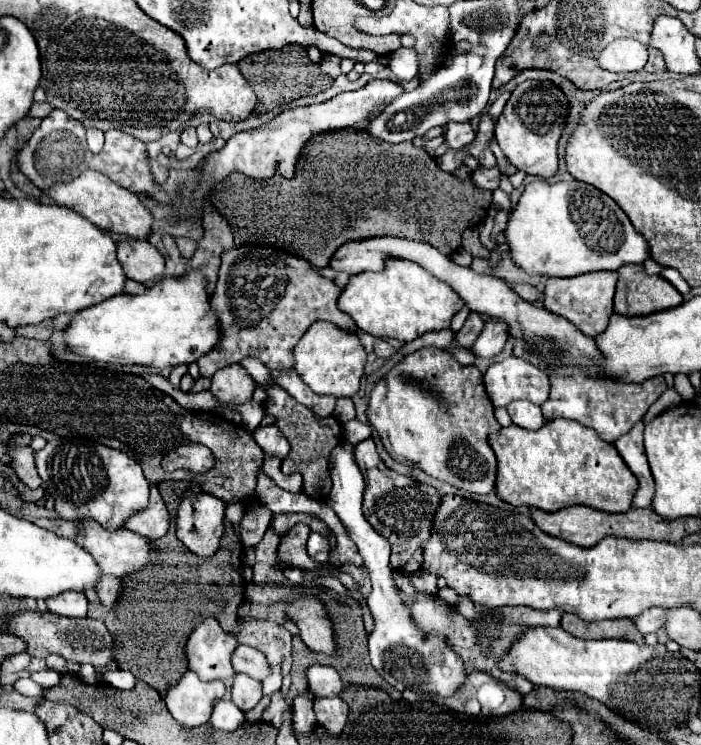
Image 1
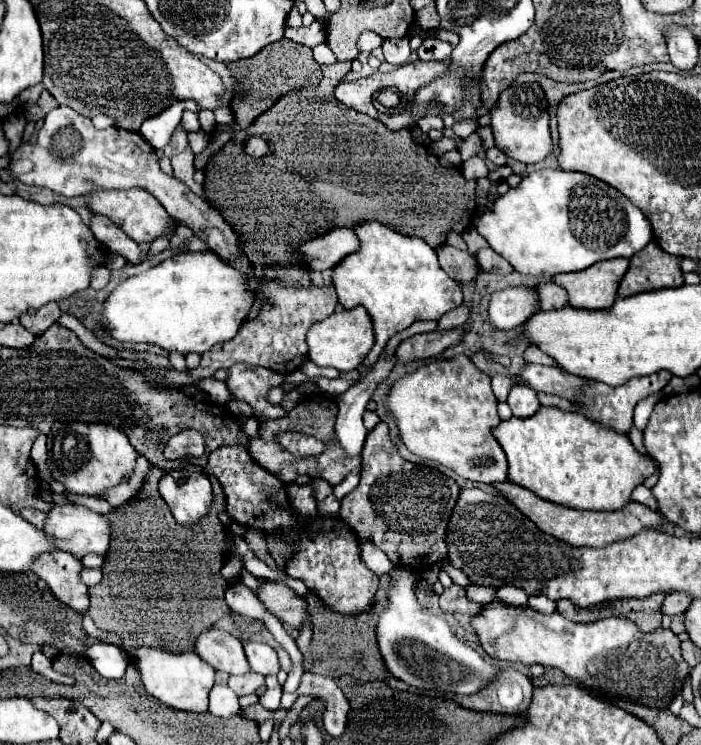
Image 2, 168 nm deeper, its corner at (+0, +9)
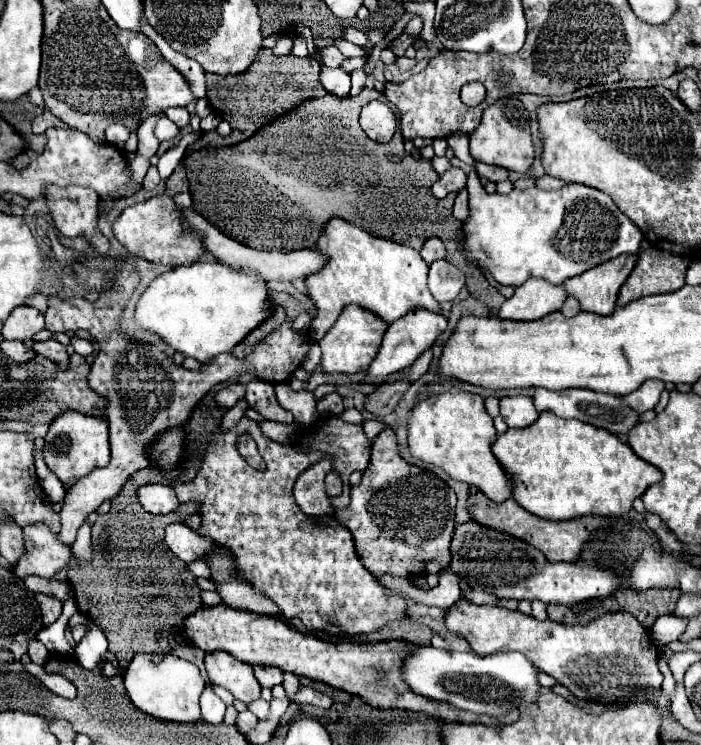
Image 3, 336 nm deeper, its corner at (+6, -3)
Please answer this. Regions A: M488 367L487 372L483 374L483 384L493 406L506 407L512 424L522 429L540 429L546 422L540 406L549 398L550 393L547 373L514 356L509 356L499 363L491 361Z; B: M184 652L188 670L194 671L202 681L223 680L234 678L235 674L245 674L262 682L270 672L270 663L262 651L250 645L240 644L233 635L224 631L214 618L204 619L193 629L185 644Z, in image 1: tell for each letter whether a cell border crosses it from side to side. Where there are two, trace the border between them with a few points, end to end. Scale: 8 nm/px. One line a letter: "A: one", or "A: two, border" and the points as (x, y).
A: two, border (539, 406), (530, 400), (517, 399), (506, 408)
B: two, border (239, 643), (230, 656), (231, 665), (235, 673)

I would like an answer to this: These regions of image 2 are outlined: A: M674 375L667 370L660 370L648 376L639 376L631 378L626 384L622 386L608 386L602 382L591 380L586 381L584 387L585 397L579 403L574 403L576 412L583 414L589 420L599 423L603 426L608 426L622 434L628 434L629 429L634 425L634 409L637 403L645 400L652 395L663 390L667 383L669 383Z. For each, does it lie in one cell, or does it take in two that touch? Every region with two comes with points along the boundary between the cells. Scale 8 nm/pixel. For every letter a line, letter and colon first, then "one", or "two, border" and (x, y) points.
A: one

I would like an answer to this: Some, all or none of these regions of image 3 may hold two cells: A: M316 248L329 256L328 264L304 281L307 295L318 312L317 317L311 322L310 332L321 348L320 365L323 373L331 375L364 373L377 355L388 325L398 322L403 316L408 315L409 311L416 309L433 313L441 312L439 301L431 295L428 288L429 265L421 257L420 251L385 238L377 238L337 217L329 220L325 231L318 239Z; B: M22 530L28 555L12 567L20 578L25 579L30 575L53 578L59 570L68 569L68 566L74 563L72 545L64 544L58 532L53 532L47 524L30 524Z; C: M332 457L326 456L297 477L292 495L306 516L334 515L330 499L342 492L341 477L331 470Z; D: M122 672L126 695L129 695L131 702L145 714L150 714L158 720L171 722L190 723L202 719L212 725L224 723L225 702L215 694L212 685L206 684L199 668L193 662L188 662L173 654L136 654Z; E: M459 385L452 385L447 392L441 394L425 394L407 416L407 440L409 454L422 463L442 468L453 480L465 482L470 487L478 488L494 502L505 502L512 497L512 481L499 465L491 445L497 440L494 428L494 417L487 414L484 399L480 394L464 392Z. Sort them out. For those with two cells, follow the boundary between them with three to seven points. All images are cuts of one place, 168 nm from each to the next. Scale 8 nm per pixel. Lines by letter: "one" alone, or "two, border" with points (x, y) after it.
A: two, border (388, 324), (363, 307), (349, 304), (317, 340)
B: one
C: two, border (331, 470), (323, 478), (324, 491), (329, 499)
D: two, border (207, 684), (199, 697), (199, 711), (202, 718)
E: one

